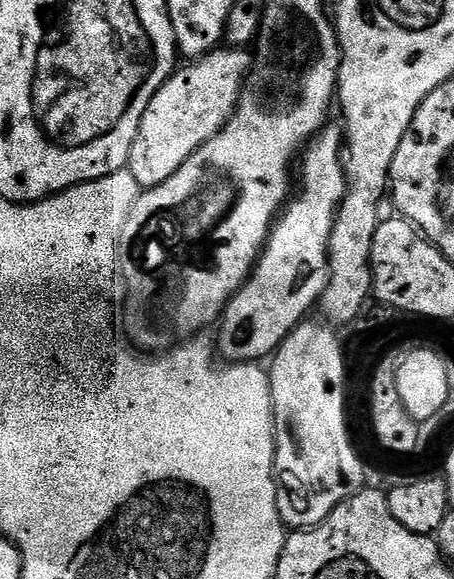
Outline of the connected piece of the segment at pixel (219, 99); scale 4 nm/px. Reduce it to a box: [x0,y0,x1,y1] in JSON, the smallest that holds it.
[126,48,252,188]

